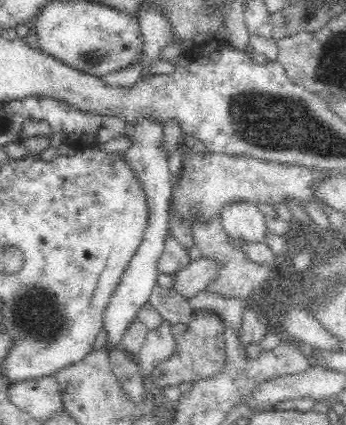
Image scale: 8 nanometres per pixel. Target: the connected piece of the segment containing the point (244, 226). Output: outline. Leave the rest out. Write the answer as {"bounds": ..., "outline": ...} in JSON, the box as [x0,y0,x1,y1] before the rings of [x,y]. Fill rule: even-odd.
{"bounds":[220,199,270,243],"outline":[[[244,199],[226,203],[220,215],[226,234],[236,240],[257,243],[265,241],[270,233],[262,211]]]}

